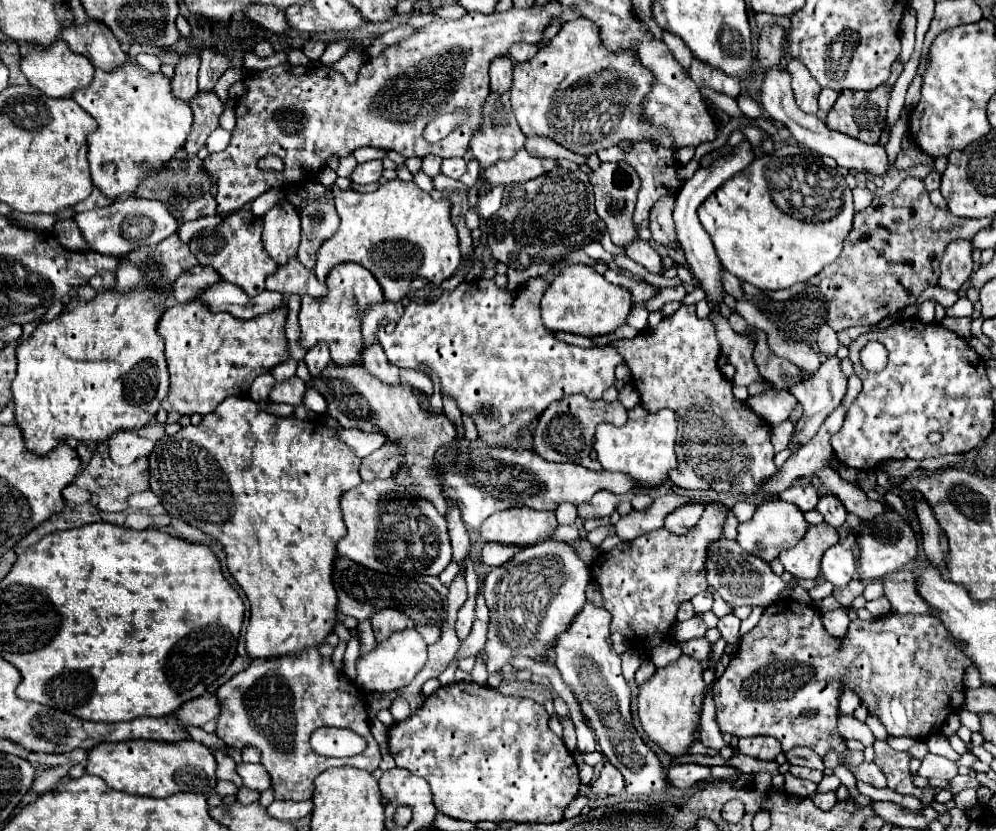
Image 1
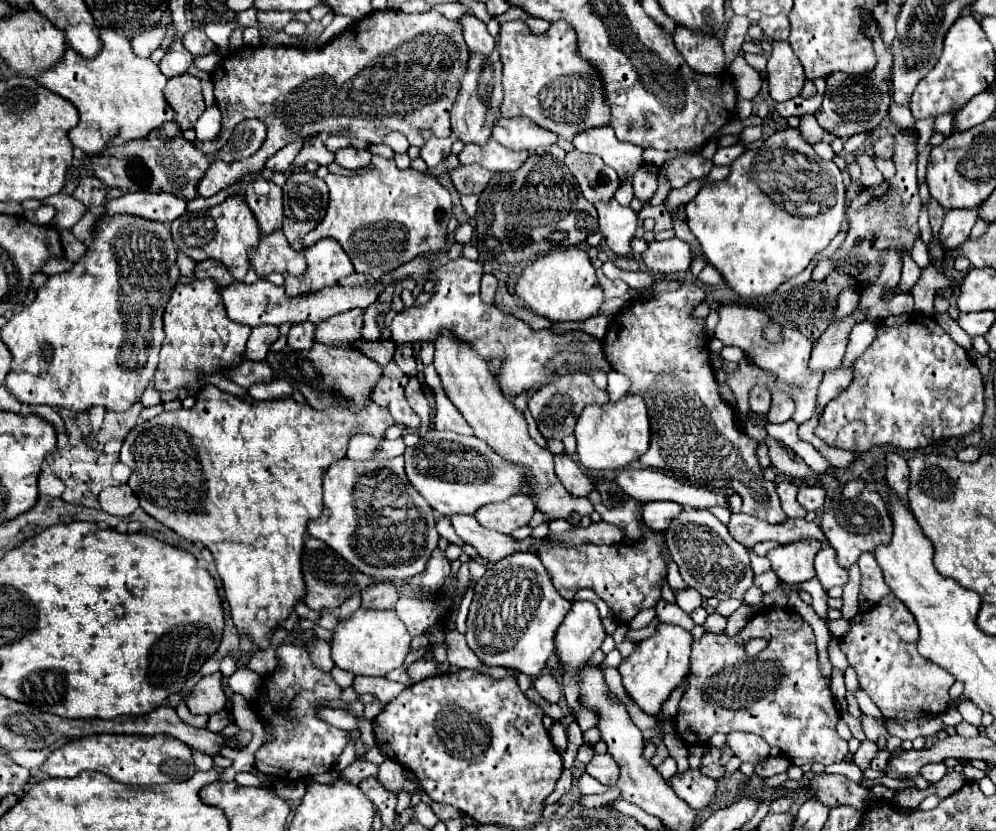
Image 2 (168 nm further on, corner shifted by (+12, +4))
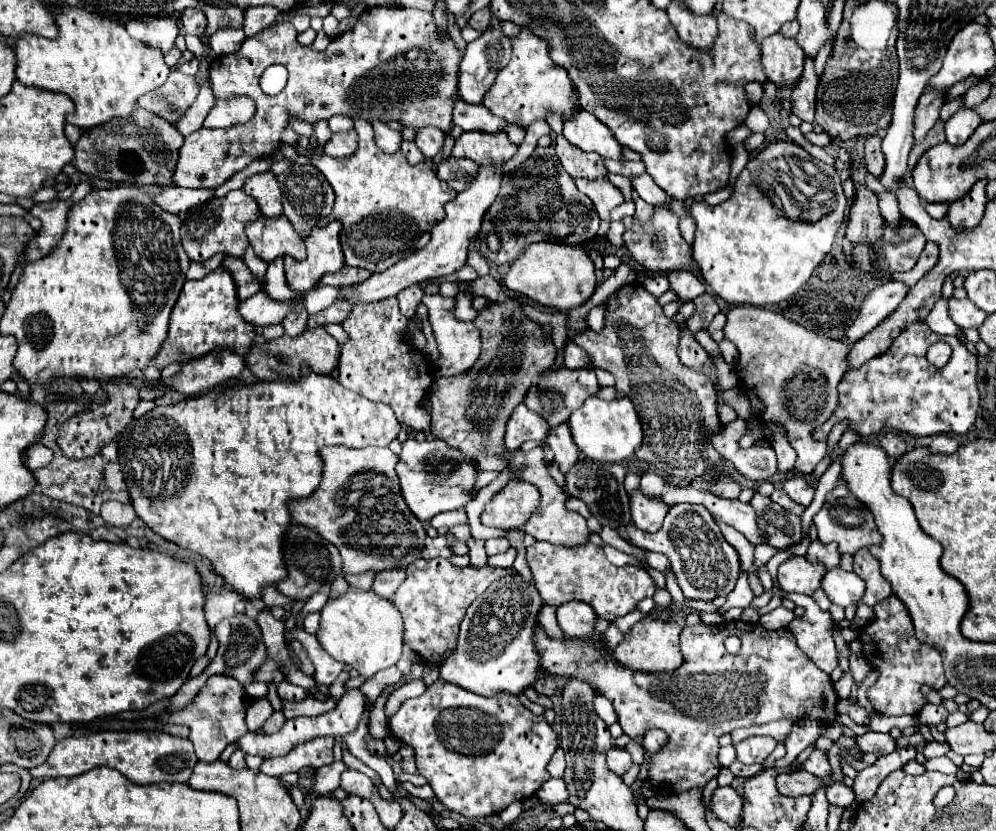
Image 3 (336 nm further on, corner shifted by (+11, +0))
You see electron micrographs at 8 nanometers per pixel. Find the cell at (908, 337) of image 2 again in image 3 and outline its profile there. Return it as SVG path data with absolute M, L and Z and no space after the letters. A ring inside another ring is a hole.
M923 321L913 323L893 341L889 351L843 375L839 383L839 405L833 417L813 435L815 439L825 439L831 427L841 419L849 419L851 429L863 437L891 429L919 437L939 433L965 435L973 427L979 409L975 359L977 357L969 353L957 337L941 337ZM937 341L945 341L953 349L949 363L941 369L933 367L925 357L927 349Z

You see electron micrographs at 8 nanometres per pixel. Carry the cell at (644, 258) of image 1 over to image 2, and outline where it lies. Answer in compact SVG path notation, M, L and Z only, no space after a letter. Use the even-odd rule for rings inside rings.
M616 201L612 203L596 203L598 209L598 223L600 223L600 233L606 239L608 249L618 255L618 257L630 257L632 247L630 241L636 231L636 213L630 207L622 207ZM610 231L612 241L610 241Z

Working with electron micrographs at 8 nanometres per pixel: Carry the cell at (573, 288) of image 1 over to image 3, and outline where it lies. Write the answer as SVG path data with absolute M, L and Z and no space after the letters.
M531 243L515 263L511 263L503 277L507 289L521 293L541 305L569 311L583 305L595 291L595 265L583 247L571 247L561 243Z

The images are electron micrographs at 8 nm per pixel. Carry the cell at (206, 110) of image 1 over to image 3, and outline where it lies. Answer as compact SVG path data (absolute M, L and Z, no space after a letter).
M179 69L171 71L167 83L139 97L139 107L163 117L169 123L179 121L179 117L191 107L197 97L197 81L191 75L181 73Z

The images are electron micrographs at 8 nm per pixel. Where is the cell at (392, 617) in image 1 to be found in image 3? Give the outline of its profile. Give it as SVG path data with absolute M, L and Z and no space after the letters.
M395 569L395 571L381 571L381 573L377 573L377 577L375 577L373 591L375 591L377 595L385 597L385 599L391 599L391 595L399 589L399 585L403 583L405 577L407 577L407 575L405 575L405 569L403 569L403 571L399 571L399 569Z

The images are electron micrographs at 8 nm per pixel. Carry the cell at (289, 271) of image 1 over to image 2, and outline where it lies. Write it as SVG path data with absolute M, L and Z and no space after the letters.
M276 231L272 235L260 235L260 253L256 255L256 249L250 251L250 265L254 267L258 277L266 277L272 273L280 275L304 275L306 271L306 259L302 253L294 251L284 233Z

